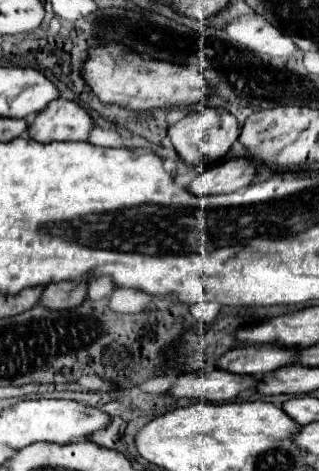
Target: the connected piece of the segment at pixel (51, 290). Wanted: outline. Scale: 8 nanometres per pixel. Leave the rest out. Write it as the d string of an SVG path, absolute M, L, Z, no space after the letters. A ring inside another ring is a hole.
M50 283L42 295L40 295L40 305L42 307L48 307L54 309L54 311L60 311L60 309L74 309L78 307L84 299L86 299L86 291L88 287L84 283L76 285L76 283Z

